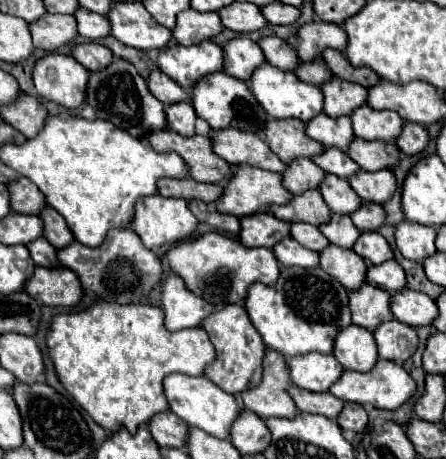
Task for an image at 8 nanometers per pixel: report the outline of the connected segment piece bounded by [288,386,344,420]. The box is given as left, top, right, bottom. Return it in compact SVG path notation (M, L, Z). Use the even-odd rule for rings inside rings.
M290 386L288 394L292 396L292 400L300 412L322 414L330 420L334 420L336 414L340 414L340 410L344 406L344 402L338 400L336 396L332 396L330 392L308 392L298 386Z

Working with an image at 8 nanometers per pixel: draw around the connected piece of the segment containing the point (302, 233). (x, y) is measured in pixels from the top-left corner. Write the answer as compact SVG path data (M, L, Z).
M294 222L292 228L290 228L290 236L300 242L302 246L314 250L314 252L320 252L324 250L330 242L324 238L324 234L320 234L320 230L312 224L304 224L304 222Z

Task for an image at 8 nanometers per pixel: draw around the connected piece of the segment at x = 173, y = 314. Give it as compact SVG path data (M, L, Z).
M170 274L160 284L160 304L164 310L164 326L174 332L182 328L200 326L200 322L214 310L212 304L202 302L190 290L186 290L180 276Z

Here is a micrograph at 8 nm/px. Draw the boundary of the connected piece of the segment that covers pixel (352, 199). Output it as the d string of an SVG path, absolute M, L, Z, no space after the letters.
M326 174L318 190L328 208L336 214L352 214L352 210L356 210L356 206L362 202L356 198L356 192L352 192L348 182L344 178L336 178L334 174Z

